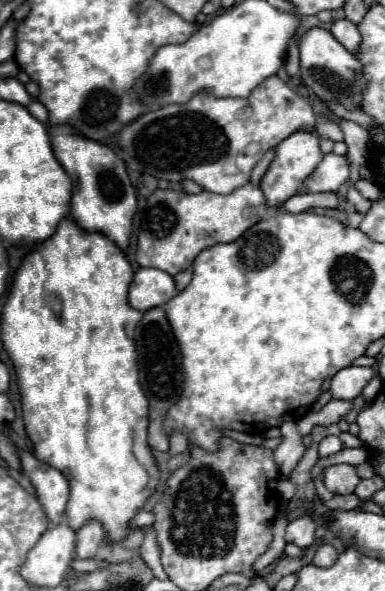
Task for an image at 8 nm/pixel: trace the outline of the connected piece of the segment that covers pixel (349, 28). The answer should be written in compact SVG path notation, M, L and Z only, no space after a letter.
M335 19L331 23L331 35L349 51L355 53L359 43L361 43L361 35L357 31L357 25L351 23L349 19Z

